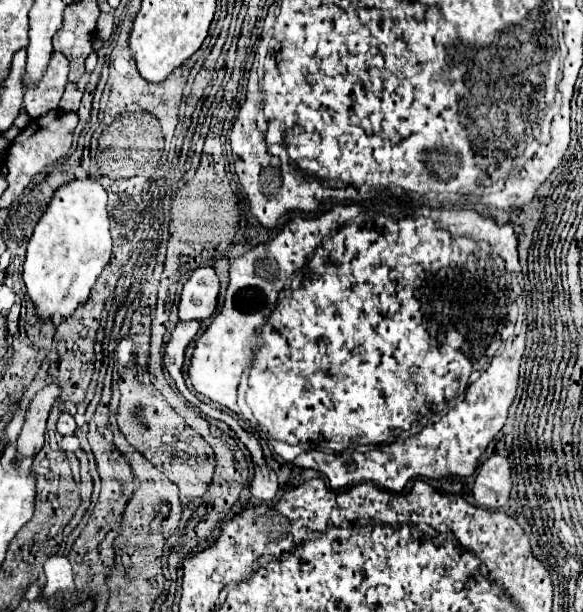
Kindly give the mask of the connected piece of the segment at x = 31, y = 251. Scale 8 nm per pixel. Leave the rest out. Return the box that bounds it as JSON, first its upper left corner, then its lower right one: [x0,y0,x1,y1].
[23,178,111,318]

